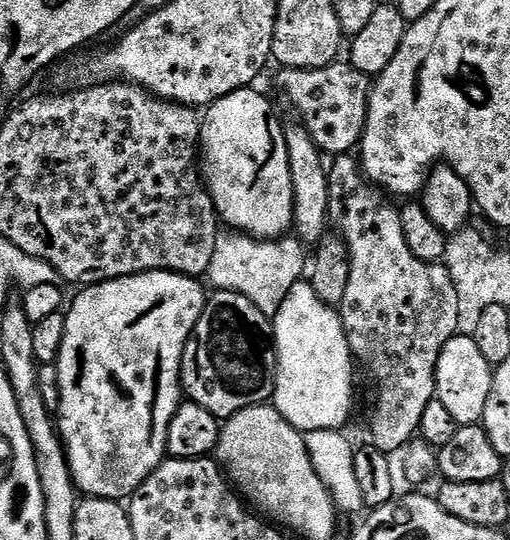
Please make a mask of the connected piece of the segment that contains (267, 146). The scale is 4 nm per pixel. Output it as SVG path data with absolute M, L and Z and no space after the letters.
M246 87L236 89L231 95L221 97L218 101L213 102L204 110L203 120L201 123L201 140L199 142L199 165L203 170L203 184L213 200L213 208L217 211L217 216L222 222L225 221L230 230L247 233L251 237L258 239L280 239L294 228L293 221L293 193L291 183L291 169L288 167L288 149L287 143L284 142L285 129L279 118L273 114L273 105L261 93L256 93L256 88Z

